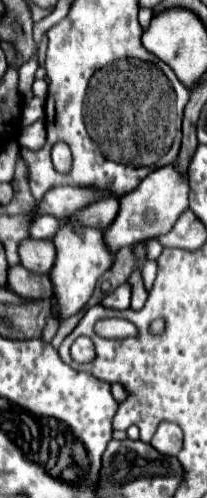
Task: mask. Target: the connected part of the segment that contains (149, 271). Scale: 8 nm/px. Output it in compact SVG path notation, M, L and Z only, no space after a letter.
M147 260L147 264L143 264L141 272L143 272L143 282L145 282L145 288L147 288L147 290L151 290L151 284L153 284L155 274L157 274L157 262L155 262L155 260Z

